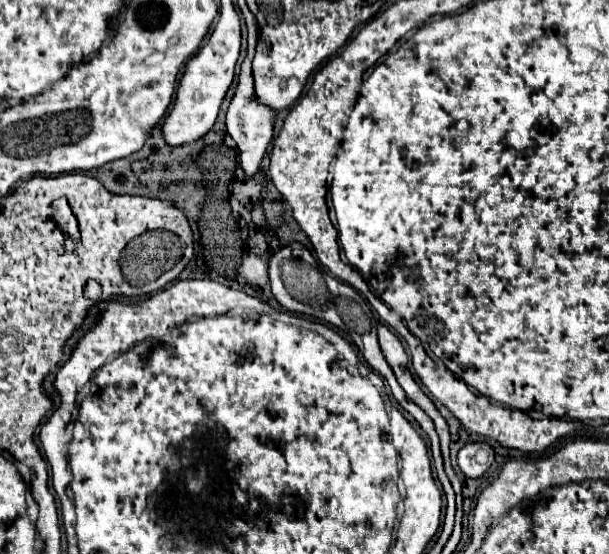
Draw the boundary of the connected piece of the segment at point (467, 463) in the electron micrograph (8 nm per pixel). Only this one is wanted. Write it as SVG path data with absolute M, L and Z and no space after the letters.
M468 443L458 453L458 467L470 479L482 477L490 469L492 461L494 451L488 443Z

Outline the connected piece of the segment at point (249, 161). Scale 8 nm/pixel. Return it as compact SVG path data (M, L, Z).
M244 65L240 67L238 75L238 87L236 93L230 101L230 107L226 111L226 131L228 135L236 141L238 147L238 157L240 157L240 167L244 169L246 177L252 177L260 171L262 159L266 155L266 149L272 141L272 125L274 125L274 111L268 111L268 107L262 107L260 103L254 101L254 87L248 85L248 69Z

